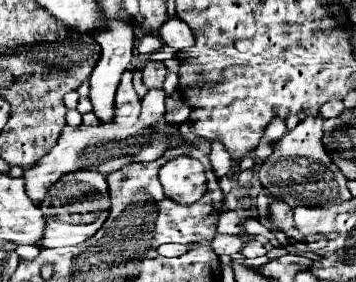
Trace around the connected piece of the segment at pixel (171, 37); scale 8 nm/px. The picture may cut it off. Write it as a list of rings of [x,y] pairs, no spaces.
[[[168,19],[168,23],[164,23],[158,31],[160,39],[164,41],[164,45],[172,47],[174,51],[182,51],[182,49],[188,49],[194,45],[194,35],[192,35],[192,29],[180,21],[180,19]]]

